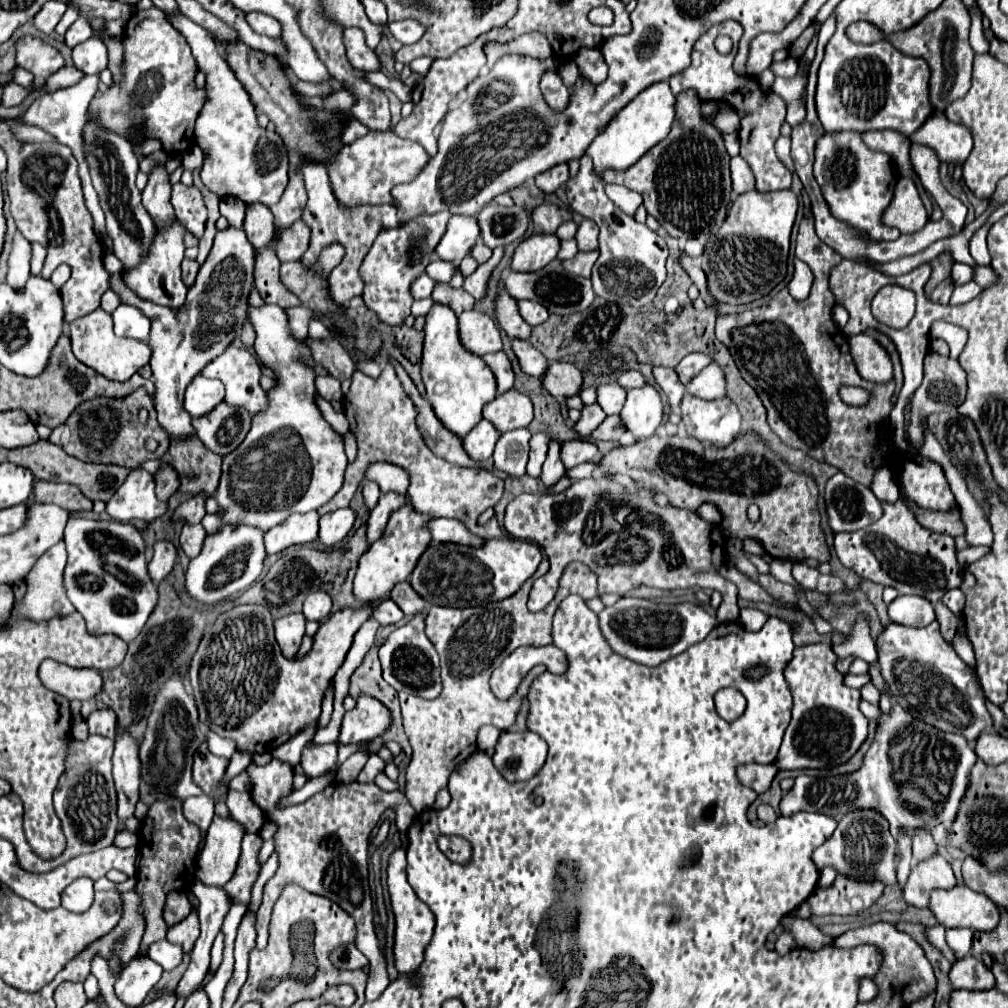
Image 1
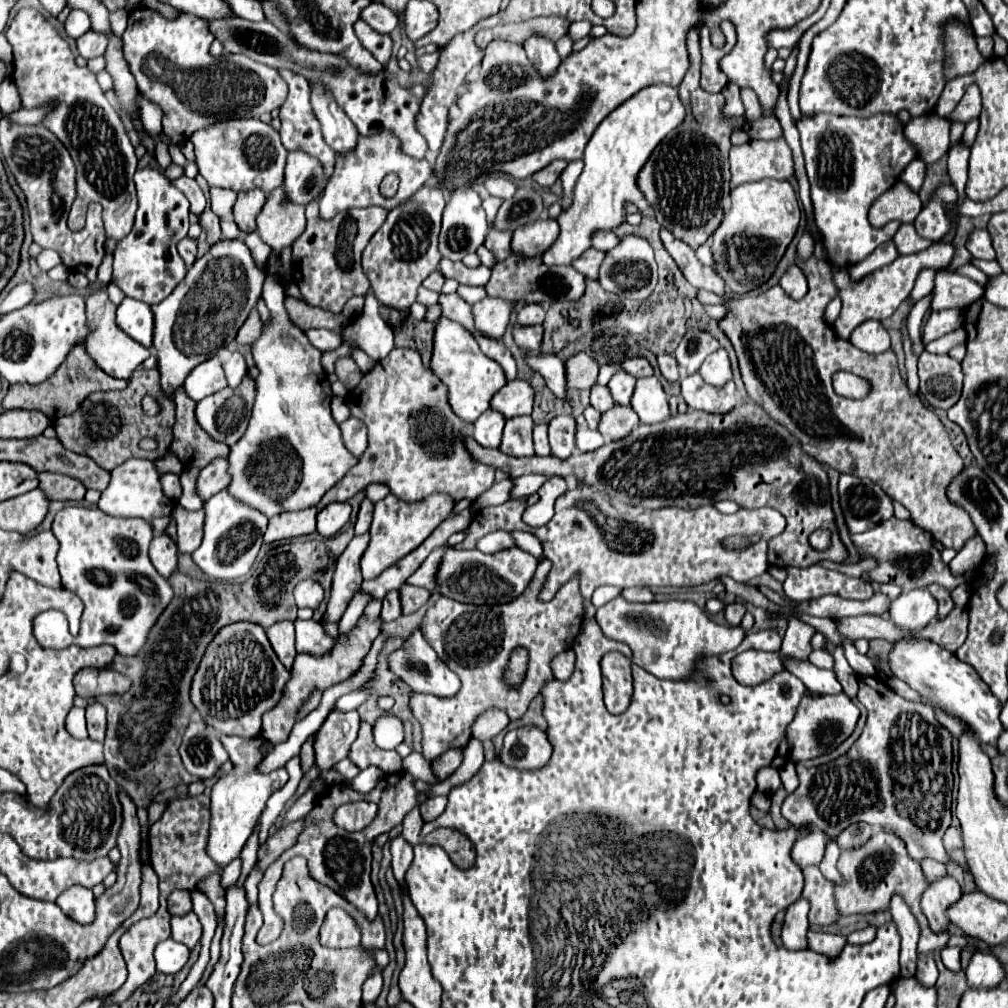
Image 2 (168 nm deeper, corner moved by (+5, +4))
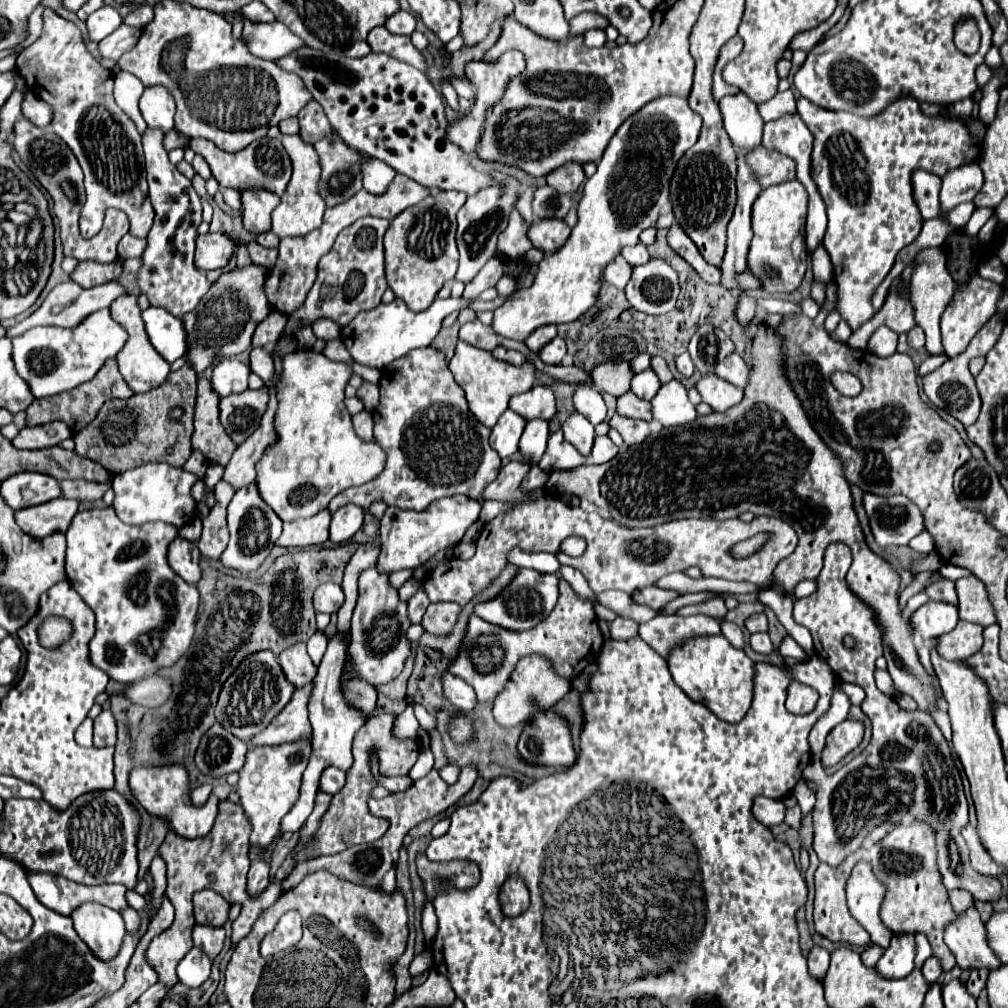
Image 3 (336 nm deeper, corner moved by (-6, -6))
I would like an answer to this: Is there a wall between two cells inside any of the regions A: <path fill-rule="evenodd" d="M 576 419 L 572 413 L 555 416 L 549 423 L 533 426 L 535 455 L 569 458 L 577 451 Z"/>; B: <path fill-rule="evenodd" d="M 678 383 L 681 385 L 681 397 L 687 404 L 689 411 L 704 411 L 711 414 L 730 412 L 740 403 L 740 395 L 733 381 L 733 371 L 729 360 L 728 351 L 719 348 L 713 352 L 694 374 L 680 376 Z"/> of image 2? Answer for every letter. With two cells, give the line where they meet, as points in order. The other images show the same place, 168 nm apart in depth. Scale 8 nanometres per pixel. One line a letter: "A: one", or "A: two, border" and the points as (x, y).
A: two, border (549, 423), (547, 435), (551, 455)
B: two, border (698, 371), (707, 383), (716, 386), (724, 384), (728, 380), (732, 381)

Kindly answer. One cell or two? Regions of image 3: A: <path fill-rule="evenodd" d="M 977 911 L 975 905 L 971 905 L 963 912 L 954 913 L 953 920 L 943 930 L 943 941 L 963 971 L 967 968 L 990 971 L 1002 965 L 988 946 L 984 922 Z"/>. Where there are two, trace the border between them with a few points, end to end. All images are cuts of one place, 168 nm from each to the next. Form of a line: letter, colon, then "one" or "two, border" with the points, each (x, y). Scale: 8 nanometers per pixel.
A: one

